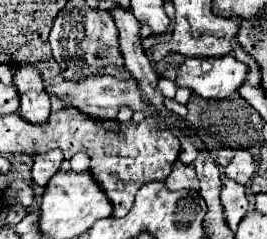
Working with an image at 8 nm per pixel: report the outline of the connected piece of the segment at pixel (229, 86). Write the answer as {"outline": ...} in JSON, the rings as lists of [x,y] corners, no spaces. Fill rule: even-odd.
{"outline":[[[233,54],[223,56],[223,58],[183,58],[179,64],[179,72],[175,78],[175,84],[181,88],[189,88],[201,98],[207,100],[221,100],[231,96],[245,80],[247,76],[247,66],[239,62]]]}

